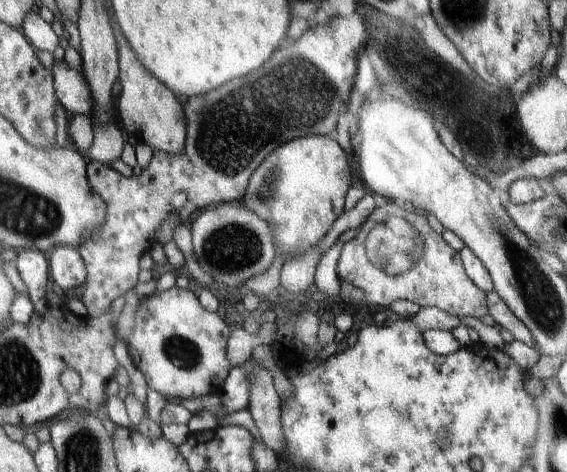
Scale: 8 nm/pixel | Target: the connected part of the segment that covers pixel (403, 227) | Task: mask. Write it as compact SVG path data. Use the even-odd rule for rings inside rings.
M389 201L383 208L376 208L362 224L358 235L343 244L337 261L337 274L339 279L360 288L364 292L365 302L369 304L389 308L395 301L406 300L420 307L435 307L460 318L479 319L487 315L487 294L470 281L459 252L454 251L429 226L424 215L406 211L399 202Z

